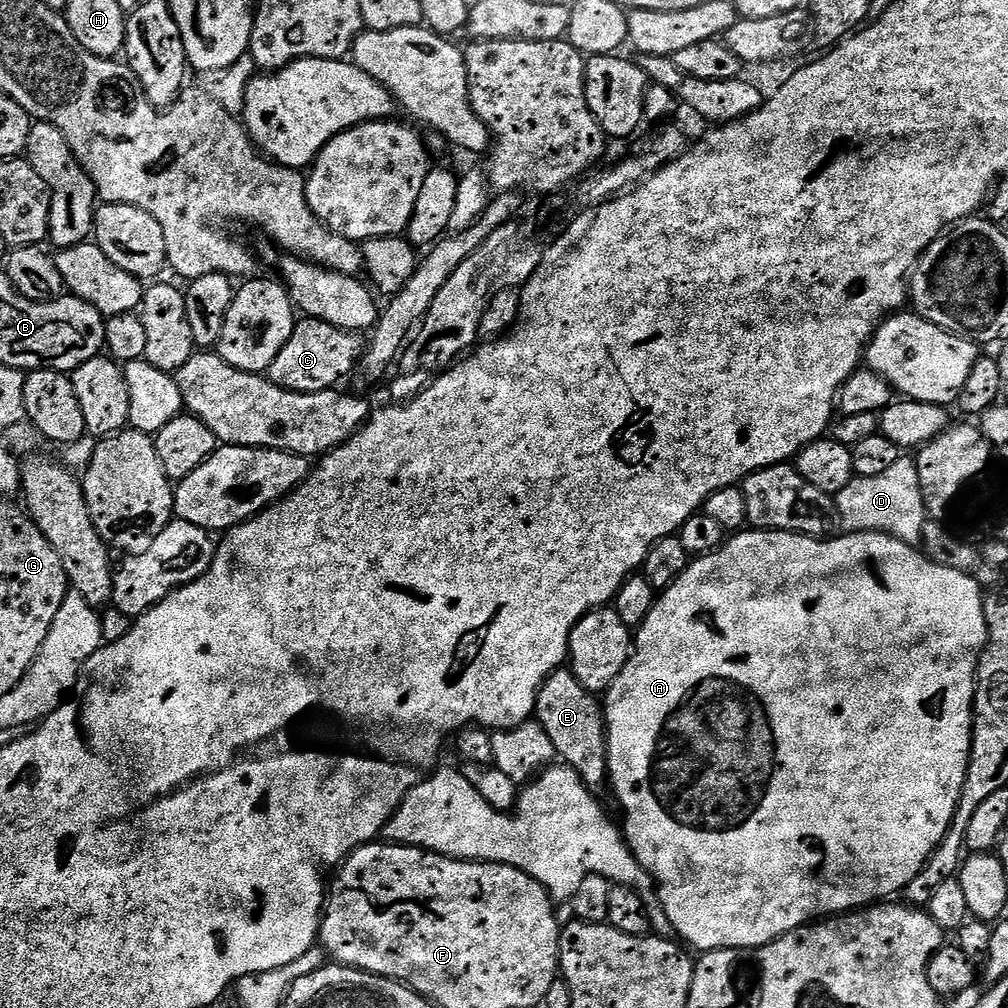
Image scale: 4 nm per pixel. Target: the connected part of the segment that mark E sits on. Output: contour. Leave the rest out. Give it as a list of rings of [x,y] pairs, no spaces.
[[[561,670],[549,676],[536,699],[535,719],[550,734],[557,757],[582,778],[588,788],[599,790],[608,779],[608,729],[606,712],[593,693],[588,692],[572,671]]]

